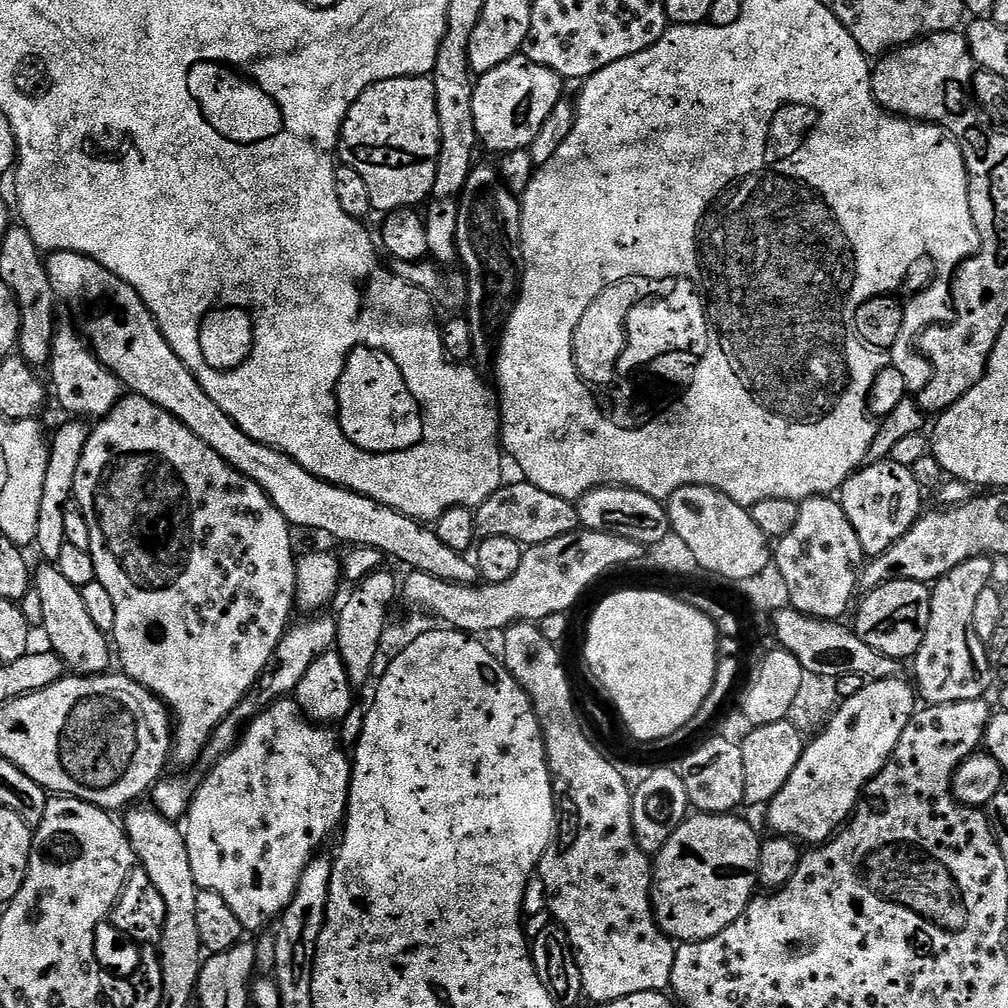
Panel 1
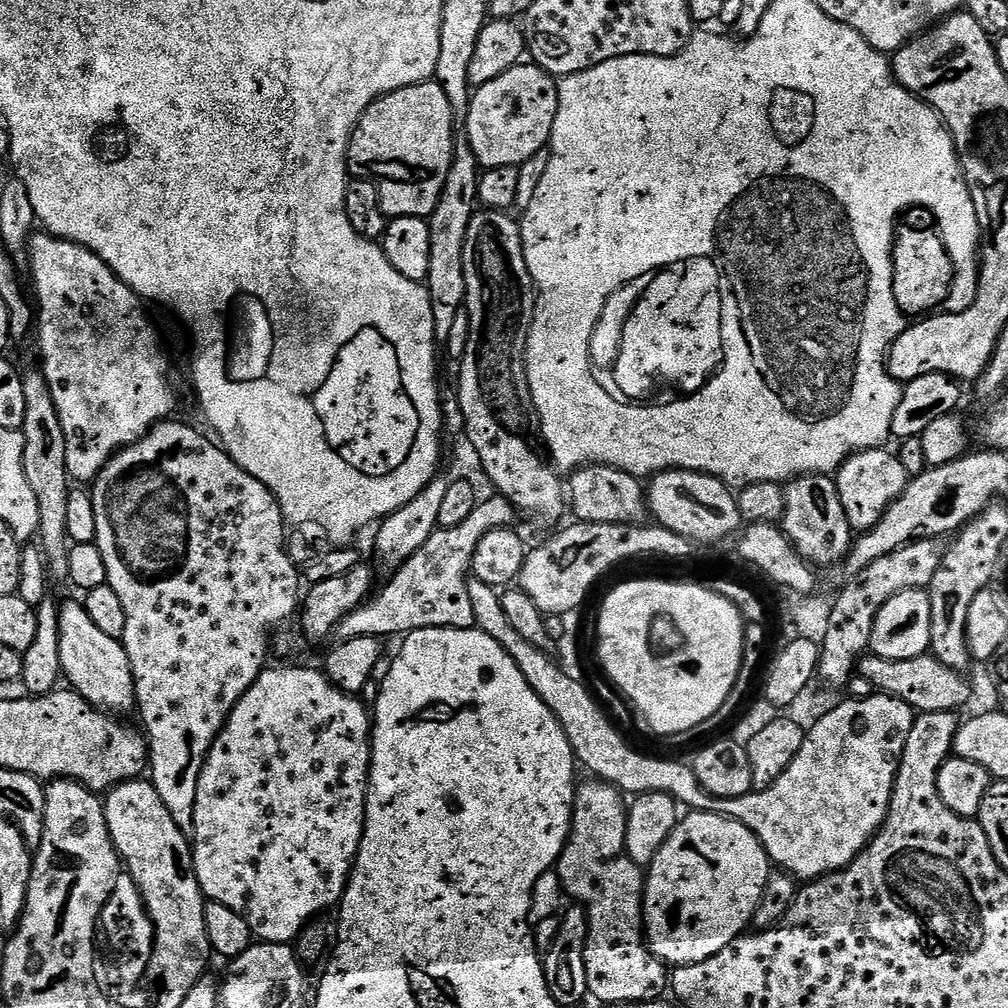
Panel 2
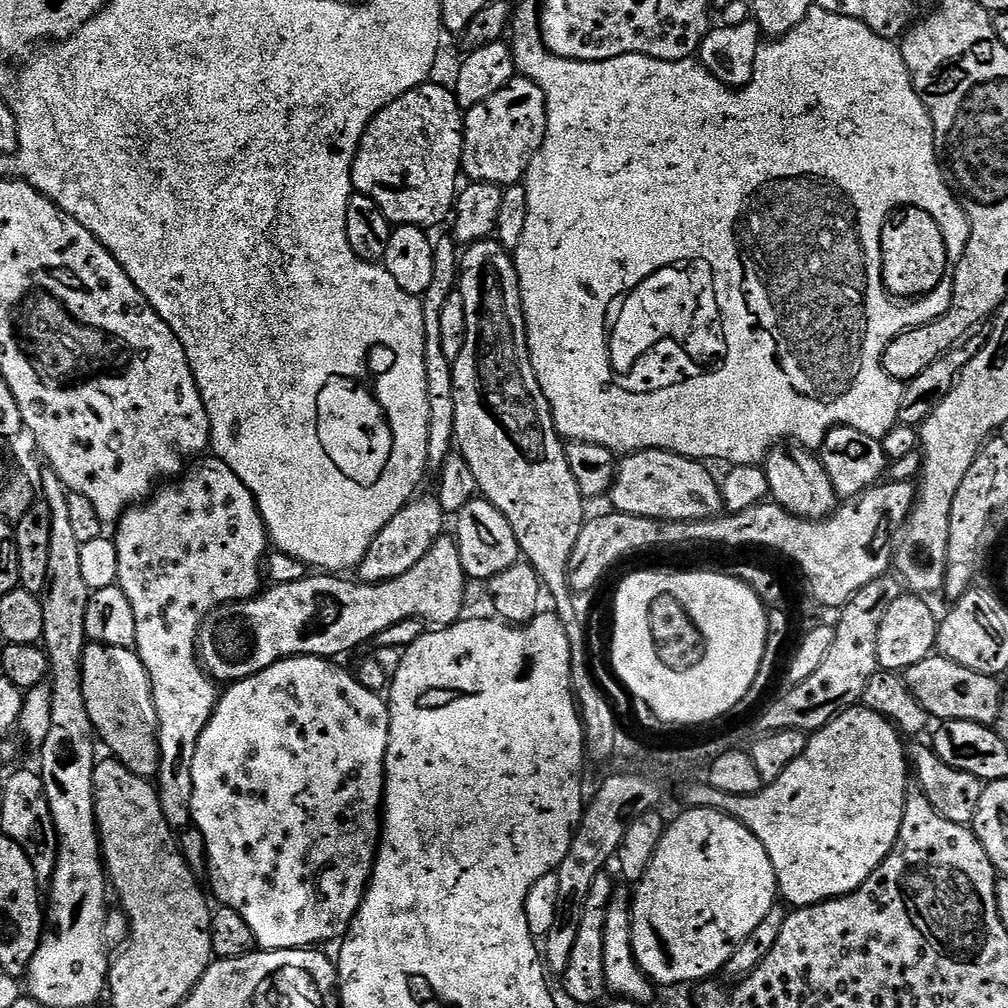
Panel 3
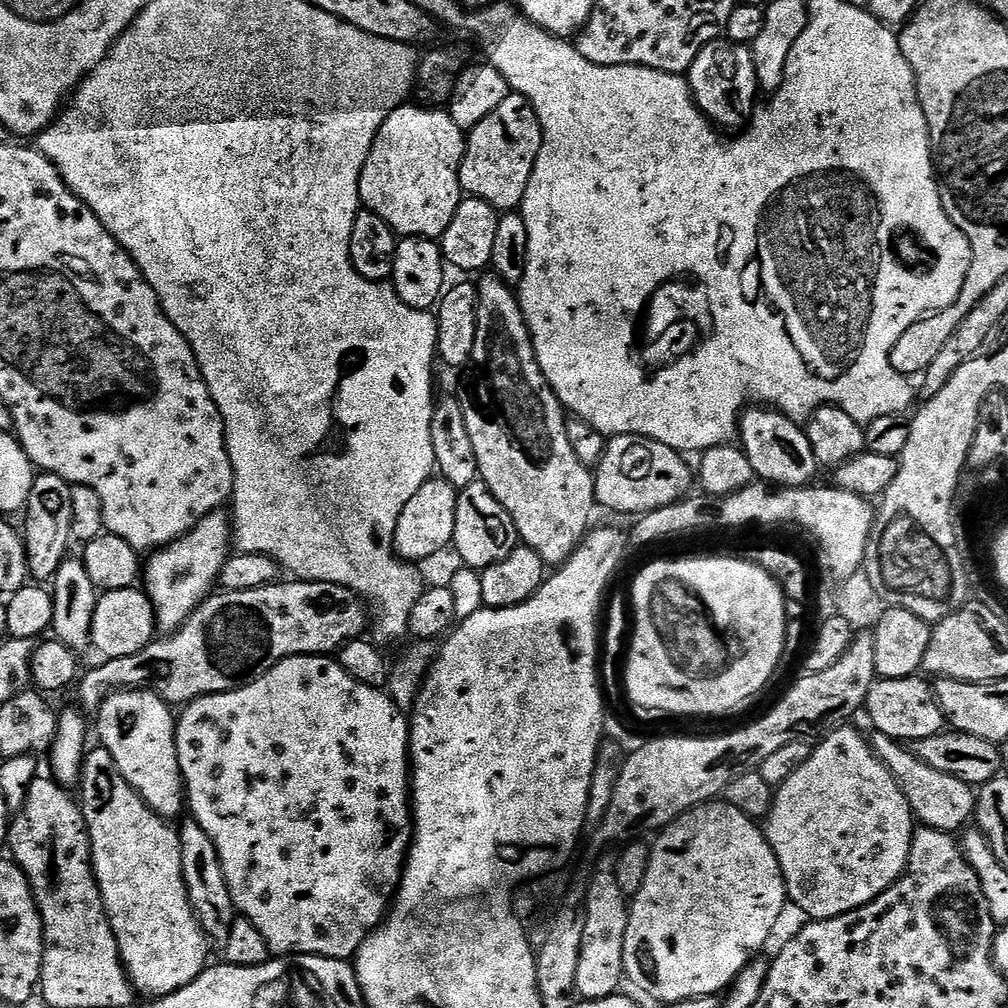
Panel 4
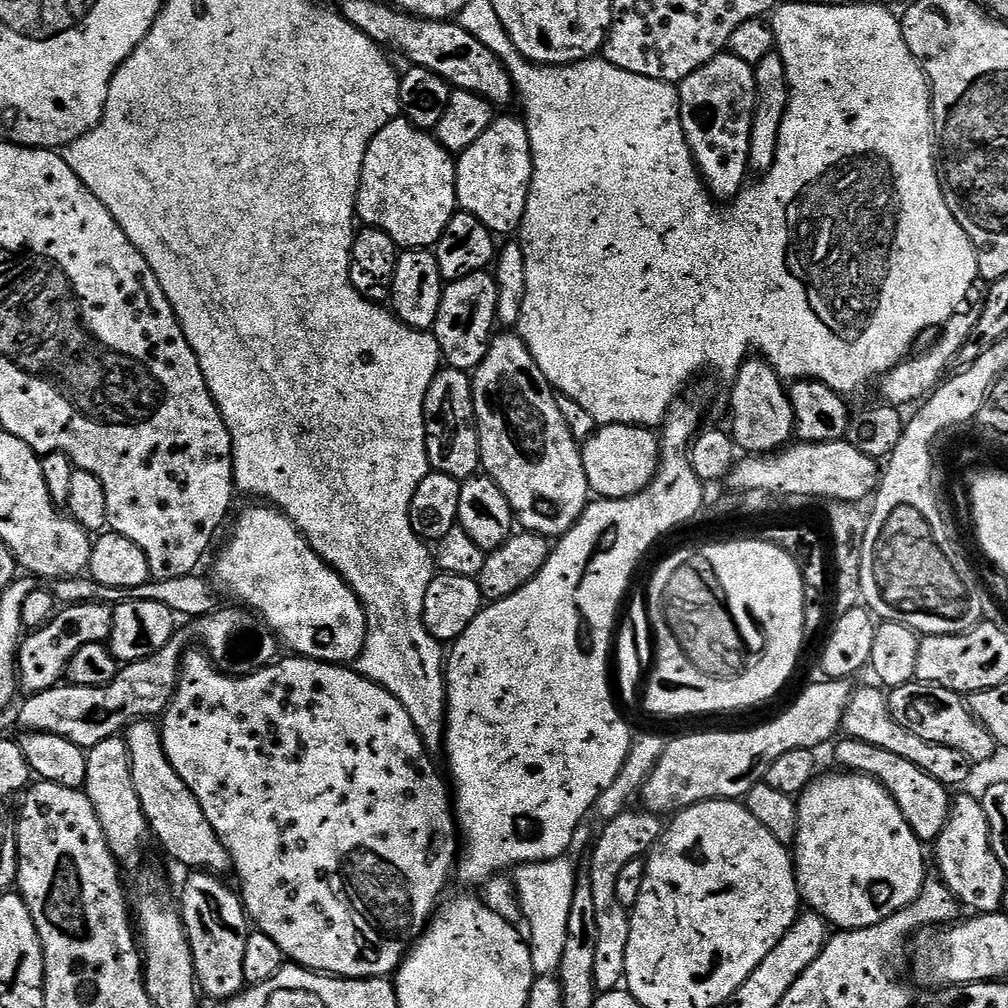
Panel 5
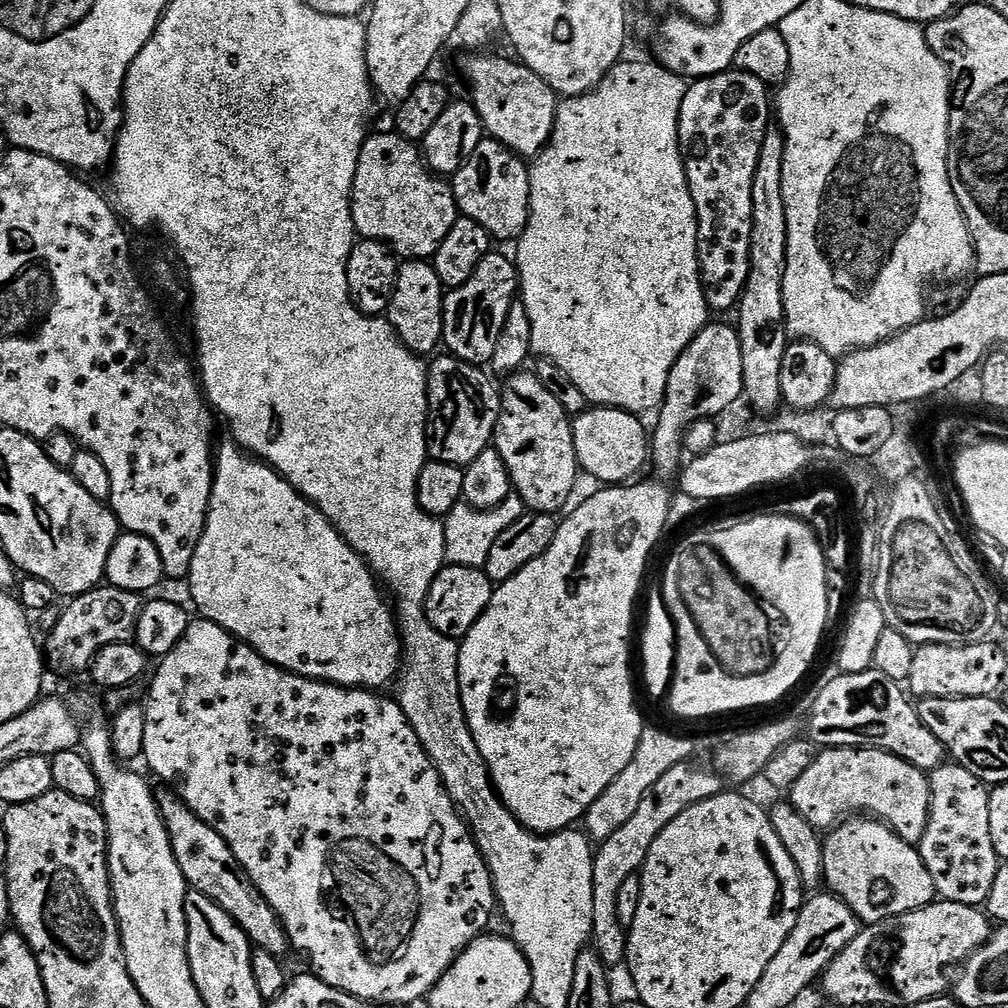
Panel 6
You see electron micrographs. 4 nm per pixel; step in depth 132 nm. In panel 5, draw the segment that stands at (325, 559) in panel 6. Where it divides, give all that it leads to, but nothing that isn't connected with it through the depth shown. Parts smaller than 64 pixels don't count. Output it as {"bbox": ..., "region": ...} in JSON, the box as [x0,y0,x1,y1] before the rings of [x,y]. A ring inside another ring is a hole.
{"bbox":[216,506,368,666],"region":[[[260,506],[264,508],[248,508],[236,520],[236,525],[232,528],[232,537],[228,540],[228,545],[216,556],[216,580],[233,596],[233,601],[239,602],[243,607],[253,611],[260,616],[276,633],[277,639],[286,647],[293,648],[297,657],[306,660],[321,660],[327,664],[338,664],[341,666],[351,665],[359,661],[360,651],[364,648],[364,639],[368,633],[368,619],[364,613],[364,605],[361,604],[354,590],[343,580],[326,561],[316,553],[310,546],[310,542],[294,526],[294,522],[289,516],[284,515],[279,508],[275,506]]]}

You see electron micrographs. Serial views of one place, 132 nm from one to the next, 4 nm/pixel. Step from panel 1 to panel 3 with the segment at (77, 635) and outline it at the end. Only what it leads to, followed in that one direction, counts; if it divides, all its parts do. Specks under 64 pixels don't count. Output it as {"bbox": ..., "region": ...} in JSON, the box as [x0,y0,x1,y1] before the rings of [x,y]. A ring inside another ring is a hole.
{"bbox":[82,642,160,778],"region":[[[89,642],[82,658],[82,694],[86,698],[86,714],[90,714],[99,743],[109,748],[111,755],[134,774],[152,778],[160,771],[160,722],[154,706],[150,674],[142,666],[142,658],[133,649]]]}

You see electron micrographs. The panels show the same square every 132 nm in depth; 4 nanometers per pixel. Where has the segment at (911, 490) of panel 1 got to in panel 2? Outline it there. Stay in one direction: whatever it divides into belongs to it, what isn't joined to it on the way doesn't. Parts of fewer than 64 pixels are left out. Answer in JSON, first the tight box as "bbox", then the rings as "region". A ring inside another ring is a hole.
{"bbox":[835,447,910,533],"region":[[[882,447],[856,452],[848,457],[839,472],[835,473],[838,498],[842,498],[842,510],[846,510],[846,518],[853,533],[871,532],[874,526],[878,526],[890,505],[906,490],[910,477],[897,453],[888,451],[887,447]]]}

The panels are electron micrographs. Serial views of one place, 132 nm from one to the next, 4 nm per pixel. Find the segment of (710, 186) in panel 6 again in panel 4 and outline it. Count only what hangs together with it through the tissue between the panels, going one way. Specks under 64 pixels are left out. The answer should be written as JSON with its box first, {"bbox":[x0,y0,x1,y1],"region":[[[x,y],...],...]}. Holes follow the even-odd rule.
{"bbox":[686,38,758,130],"region":[[[727,38],[712,40],[704,45],[698,58],[694,58],[692,67],[686,73],[686,79],[692,88],[696,104],[717,129],[740,130],[747,125],[758,104],[754,58],[749,45],[736,44]]]}

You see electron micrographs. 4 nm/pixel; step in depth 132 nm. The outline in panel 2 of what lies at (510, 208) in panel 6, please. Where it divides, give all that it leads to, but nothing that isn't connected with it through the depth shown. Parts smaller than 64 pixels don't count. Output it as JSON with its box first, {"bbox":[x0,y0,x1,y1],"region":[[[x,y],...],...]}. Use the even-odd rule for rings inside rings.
{"bbox":[466,62,558,169],"region":[[[521,62],[506,70],[494,82],[479,85],[473,91],[472,101],[468,103],[466,135],[468,145],[474,150],[476,160],[481,169],[510,166],[519,168],[534,154],[545,151],[552,138],[554,118],[558,114],[558,84],[557,81],[544,69],[539,68],[534,62]]]}

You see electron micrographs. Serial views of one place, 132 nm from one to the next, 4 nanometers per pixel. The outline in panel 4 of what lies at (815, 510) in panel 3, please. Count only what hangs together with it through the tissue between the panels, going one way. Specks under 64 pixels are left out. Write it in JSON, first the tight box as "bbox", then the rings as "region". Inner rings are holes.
{"bbox":[739,406,818,488],"region":[[[752,406],[740,417],[739,443],[763,483],[782,488],[802,488],[813,483],[818,471],[807,431],[797,421],[767,406]]]}

